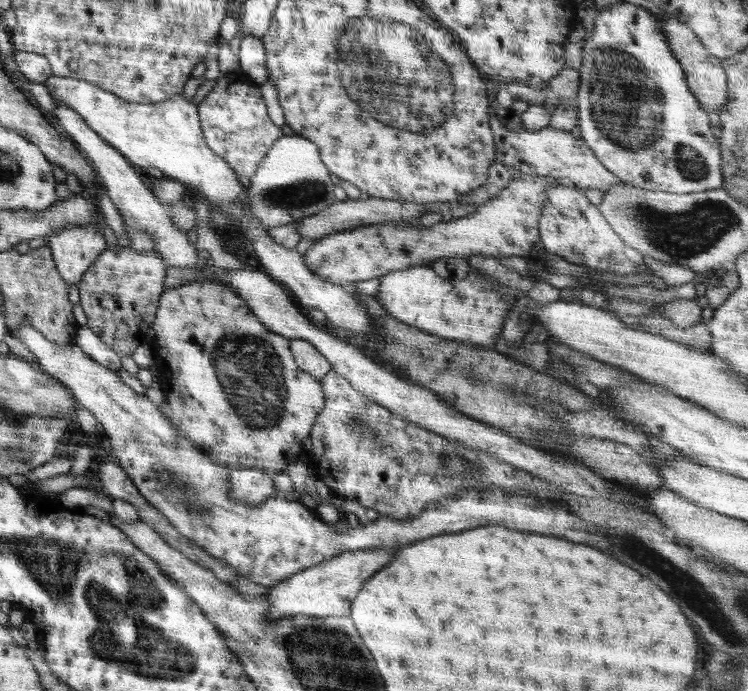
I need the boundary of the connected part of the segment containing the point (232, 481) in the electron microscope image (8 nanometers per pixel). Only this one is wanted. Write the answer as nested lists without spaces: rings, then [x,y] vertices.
[[[257,468],[229,469],[229,498],[258,506],[273,495],[273,476]]]

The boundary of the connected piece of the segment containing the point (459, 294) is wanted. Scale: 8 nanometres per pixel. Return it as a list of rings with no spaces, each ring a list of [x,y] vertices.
[[[415,265],[396,270],[378,278],[378,292],[374,297],[388,314],[416,329],[439,335],[449,341],[463,341],[472,346],[493,346],[502,337],[507,302],[501,299],[498,286],[474,278],[470,270],[466,278],[453,283],[440,278],[431,265]]]

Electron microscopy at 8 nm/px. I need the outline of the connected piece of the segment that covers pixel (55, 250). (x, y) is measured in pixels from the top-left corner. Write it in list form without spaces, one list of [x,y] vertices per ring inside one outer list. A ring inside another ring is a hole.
[[[95,224],[70,225],[47,240],[55,267],[66,285],[78,285],[86,269],[107,249],[101,229]]]

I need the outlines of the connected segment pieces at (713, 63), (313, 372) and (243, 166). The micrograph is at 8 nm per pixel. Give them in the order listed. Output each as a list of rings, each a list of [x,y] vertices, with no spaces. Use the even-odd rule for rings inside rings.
[[[667,15],[666,18],[659,16],[661,29],[669,42],[670,50],[682,67],[690,92],[697,98],[699,105],[707,112],[716,112],[724,106],[728,100],[727,78],[721,60],[712,56],[700,39],[680,20]]]
[[[292,338],[290,350],[298,368],[317,380],[321,380],[325,374],[333,370],[328,359],[308,341]]]
[[[221,74],[211,91],[200,95],[197,105],[206,146],[218,158],[226,160],[236,175],[250,178],[254,177],[272,144],[284,136],[282,128],[268,117],[267,104],[259,89],[246,74]]]

